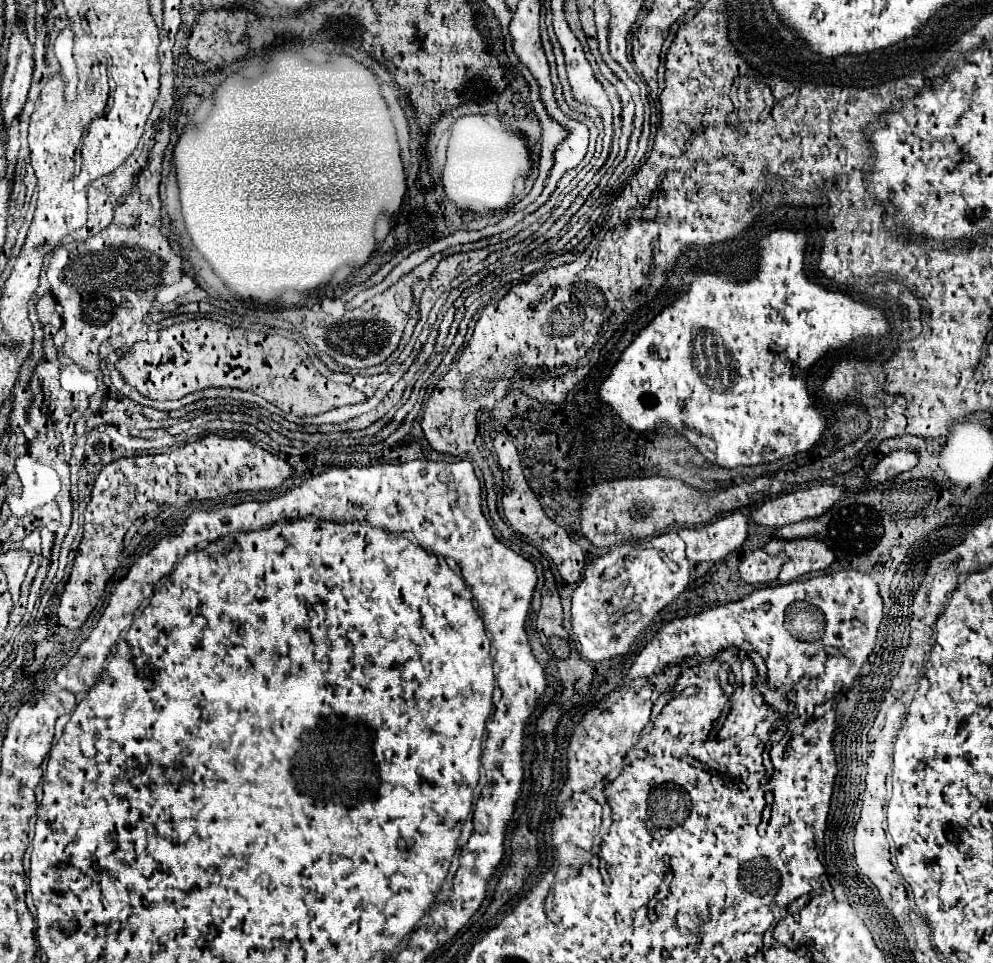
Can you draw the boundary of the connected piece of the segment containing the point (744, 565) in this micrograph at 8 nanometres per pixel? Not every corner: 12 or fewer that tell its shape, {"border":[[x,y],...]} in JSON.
{"border":[[762,549],[744,555],[740,575],[752,585],[778,577],[780,555]]}

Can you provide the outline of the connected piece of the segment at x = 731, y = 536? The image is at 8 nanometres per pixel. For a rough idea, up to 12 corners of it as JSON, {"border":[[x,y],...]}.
{"border":[[732,513],[678,529],[690,561],[720,561],[742,549],[748,519]]}

